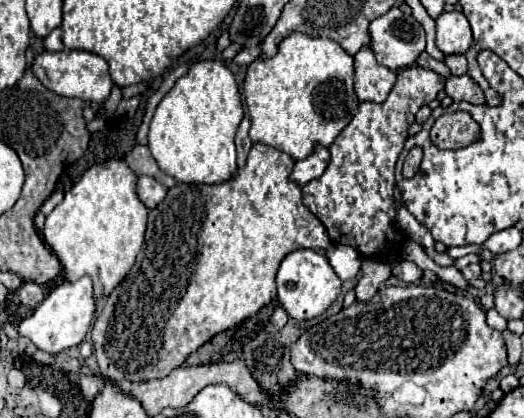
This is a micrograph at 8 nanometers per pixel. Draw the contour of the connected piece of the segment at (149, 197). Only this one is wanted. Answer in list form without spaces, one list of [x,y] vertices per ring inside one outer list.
[[[140,176],[136,180],[136,194],[146,208],[154,208],[158,202],[164,200],[166,188],[150,176]]]

